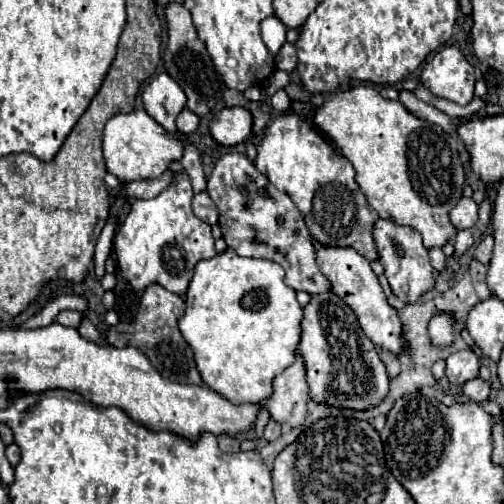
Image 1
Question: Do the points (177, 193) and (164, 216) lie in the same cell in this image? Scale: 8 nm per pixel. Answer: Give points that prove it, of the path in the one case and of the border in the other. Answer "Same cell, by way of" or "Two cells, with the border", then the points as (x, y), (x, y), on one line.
Same cell, by way of (162, 200)

